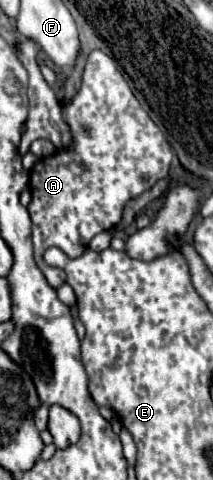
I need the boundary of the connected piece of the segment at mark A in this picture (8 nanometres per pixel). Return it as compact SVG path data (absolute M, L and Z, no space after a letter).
M94 50L88 56L82 86L74 96L74 100L68 106L64 106L62 114L64 120L70 124L70 130L74 134L74 144L66 150L58 150L54 156L40 158L36 162L36 166L30 172L32 202L28 206L32 218L34 260L52 288L62 286L66 282L66 274L64 270L52 268L44 262L42 258L44 250L50 246L58 246L68 258L78 258L80 254L84 254L88 242L96 234L104 230L112 230L120 222L122 208L130 198L142 194L146 188L152 188L160 178L168 176L170 162L172 162L172 150L168 140L132 94L116 60L100 50Z

